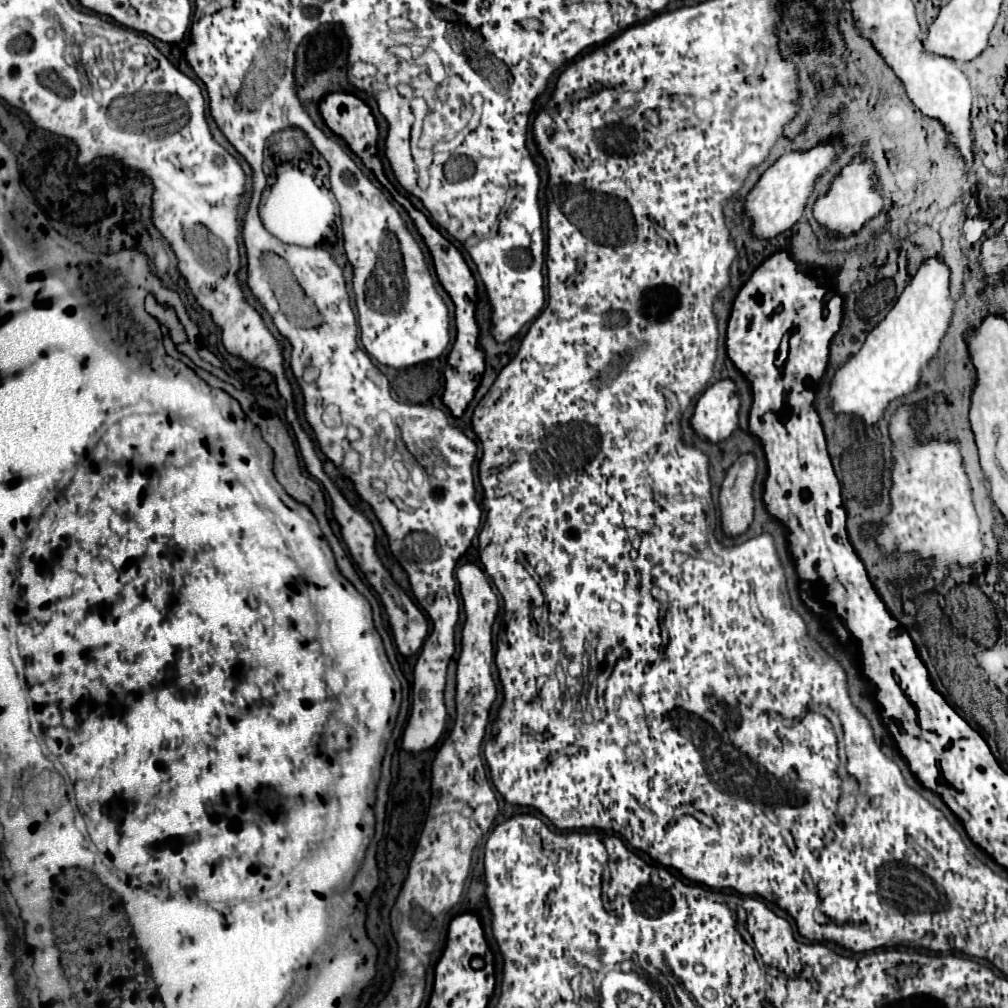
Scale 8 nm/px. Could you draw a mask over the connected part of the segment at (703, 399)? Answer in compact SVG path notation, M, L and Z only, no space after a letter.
M724 378L700 396L692 416L692 426L698 436L710 442L720 442L736 430L738 410L740 396L736 392L736 384L734 380Z

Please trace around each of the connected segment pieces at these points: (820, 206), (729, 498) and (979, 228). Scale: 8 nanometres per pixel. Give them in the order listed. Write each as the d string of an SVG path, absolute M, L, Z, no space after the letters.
M862 156L854 158L852 164L848 164L840 176L832 182L832 188L826 196L820 196L814 206L814 218L824 224L830 234L836 236L850 236L858 232L870 218L874 218L882 210L882 196L876 190L876 182L872 178L874 166L870 160L864 160Z
M742 454L728 470L720 488L720 512L722 526L728 536L742 534L754 514L754 482L756 482L756 456Z
M970 198L968 202L968 218L964 220L964 226L962 226L962 238L968 242L968 244L974 244L974 242L980 242L980 238L988 232L990 228L990 220L982 218L980 216L980 206L978 206L978 198Z

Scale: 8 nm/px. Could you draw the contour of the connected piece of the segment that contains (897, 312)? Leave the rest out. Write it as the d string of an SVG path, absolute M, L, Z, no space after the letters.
M928 258L914 280L906 286L894 308L888 312L888 316L868 334L864 346L856 356L852 356L836 374L830 386L830 398L834 412L850 412L864 420L864 424L876 424L886 406L896 400L908 396L920 382L920 368L926 366L926 362L936 356L940 348L940 340L948 330L952 316L952 300L950 300L950 270L948 266L938 258Z

